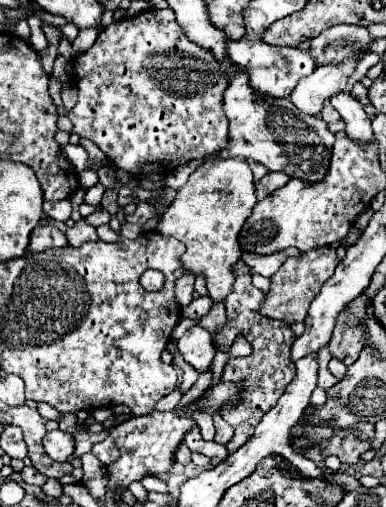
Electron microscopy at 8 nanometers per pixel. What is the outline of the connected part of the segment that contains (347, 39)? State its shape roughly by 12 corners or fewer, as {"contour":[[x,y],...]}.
{"contour":[[334,25],[310,39],[318,67],[362,55],[366,27]]}

